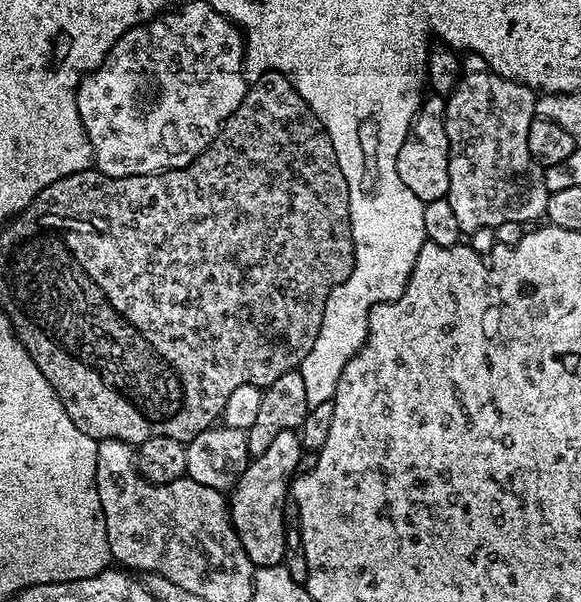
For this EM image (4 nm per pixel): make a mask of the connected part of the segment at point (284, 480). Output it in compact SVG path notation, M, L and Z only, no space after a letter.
M296 431L278 433L278 437L274 437L270 449L266 449L266 453L255 456L249 462L248 468L244 470L235 487L231 488L230 514L232 524L242 541L242 549L246 549L246 557L250 557L253 568L283 564L284 552L288 550L284 536L284 503L290 497L290 484L301 466L301 464L299 465L300 455L302 456L302 448L299 434Z

